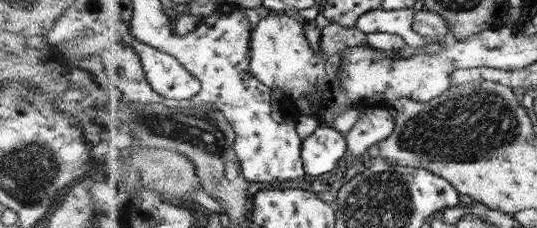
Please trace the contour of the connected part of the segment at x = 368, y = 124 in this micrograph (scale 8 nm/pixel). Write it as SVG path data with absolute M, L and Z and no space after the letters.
M361 107L361 117L348 134L348 145L356 159L363 156L373 145L385 141L395 129L395 120L387 110Z

